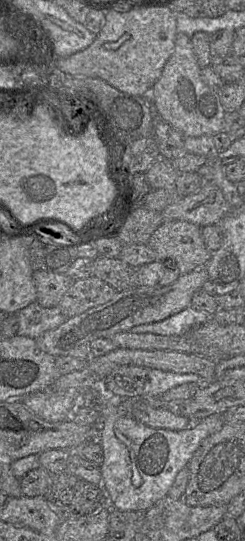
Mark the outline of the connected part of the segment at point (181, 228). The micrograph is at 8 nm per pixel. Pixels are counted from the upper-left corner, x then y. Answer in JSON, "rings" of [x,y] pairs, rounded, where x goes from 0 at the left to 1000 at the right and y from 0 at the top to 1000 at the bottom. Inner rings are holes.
{"rings":[[[669,407],[612,436],[600,455],[633,468],[637,481],[678,488],[678,481],[710,484],[731,506],[755,506],[841,490],[857,464],[837,457],[820,420],[743,407]]]}

